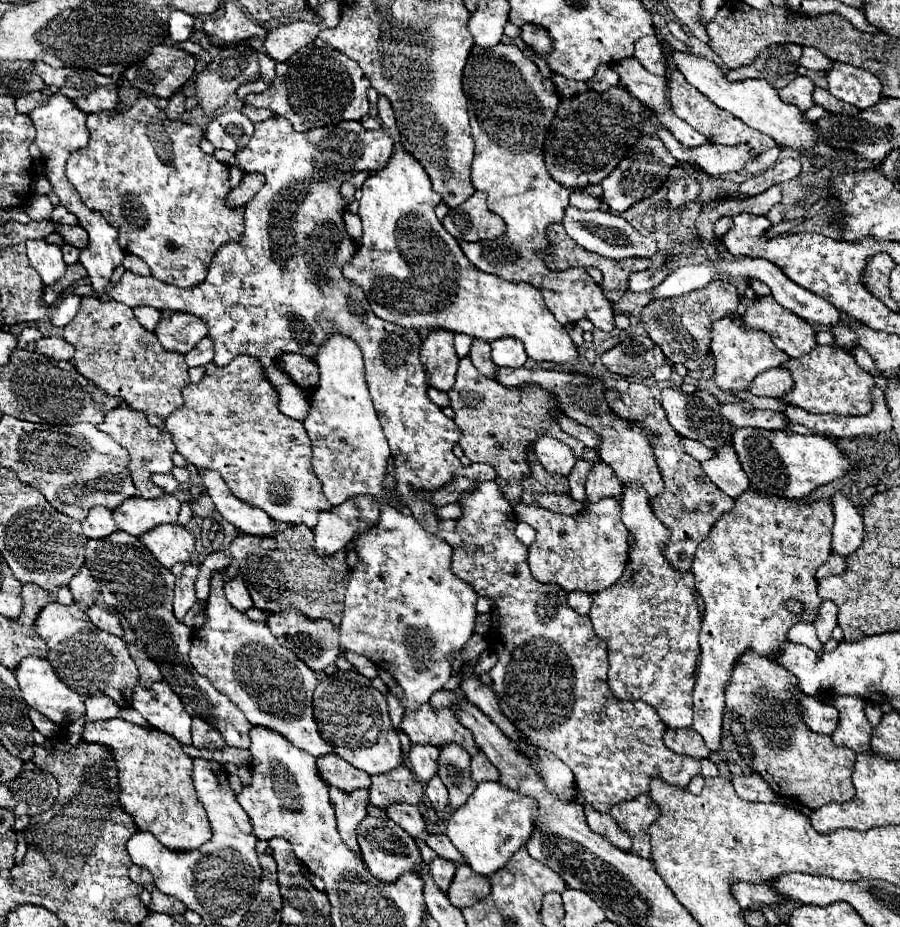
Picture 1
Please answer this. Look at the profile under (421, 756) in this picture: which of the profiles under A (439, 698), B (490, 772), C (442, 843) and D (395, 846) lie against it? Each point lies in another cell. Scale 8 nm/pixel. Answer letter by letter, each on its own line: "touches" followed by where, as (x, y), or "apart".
A: apart
B: apart
C: apart
D: apart

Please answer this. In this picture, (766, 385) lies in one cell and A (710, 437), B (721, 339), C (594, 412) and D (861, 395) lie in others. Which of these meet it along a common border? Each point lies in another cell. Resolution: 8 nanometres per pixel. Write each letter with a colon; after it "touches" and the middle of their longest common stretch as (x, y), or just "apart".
A: apart
B: touches (760, 373)
C: apart
D: touches (792, 377)

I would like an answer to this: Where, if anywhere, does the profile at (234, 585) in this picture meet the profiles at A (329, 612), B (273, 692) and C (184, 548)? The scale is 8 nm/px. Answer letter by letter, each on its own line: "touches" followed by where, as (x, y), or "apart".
A: touches (247, 589)
B: touches (228, 599)
C: apart

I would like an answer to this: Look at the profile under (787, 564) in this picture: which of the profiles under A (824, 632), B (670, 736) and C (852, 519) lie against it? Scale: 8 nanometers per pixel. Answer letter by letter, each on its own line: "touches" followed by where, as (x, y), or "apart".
A: touches (818, 611)
B: touches (703, 740)
C: touches (833, 524)

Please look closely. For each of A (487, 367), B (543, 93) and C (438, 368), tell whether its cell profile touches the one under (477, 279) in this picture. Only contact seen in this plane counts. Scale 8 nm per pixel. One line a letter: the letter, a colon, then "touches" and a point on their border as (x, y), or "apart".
A: touches (482, 339)
B: touches (512, 281)
C: touches (442, 327)

